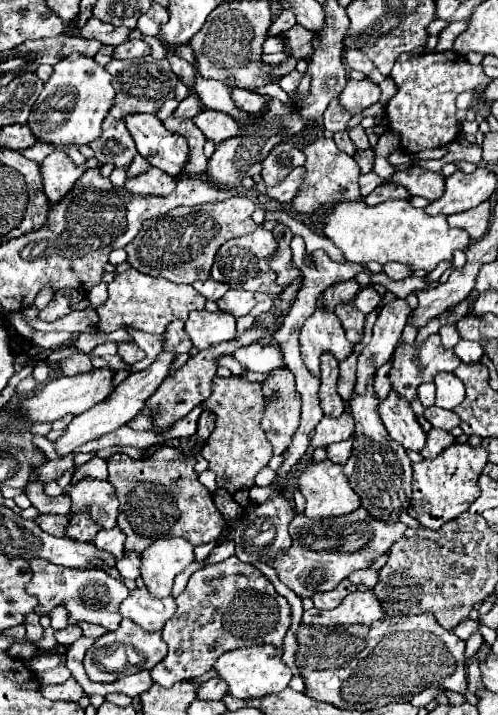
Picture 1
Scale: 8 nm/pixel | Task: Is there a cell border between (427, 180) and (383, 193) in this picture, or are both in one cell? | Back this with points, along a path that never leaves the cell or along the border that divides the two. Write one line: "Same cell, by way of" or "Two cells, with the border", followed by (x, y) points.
Two cells, with the border (389, 181), (390, 183), (394, 182), (398, 185), (403, 185), (404, 187), (406, 187), (411, 196)

